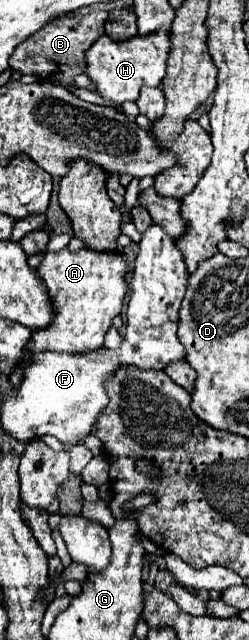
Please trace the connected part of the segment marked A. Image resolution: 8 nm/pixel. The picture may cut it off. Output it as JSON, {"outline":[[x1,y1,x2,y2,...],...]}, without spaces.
{"outline":[[64,247,54,255,46,255,46,259,42,259,40,267,36,269,36,275,46,285,46,291,54,305,54,317,48,327,36,329,32,333,32,339,26,345,26,353,38,355,56,351,78,355,100,349,104,335,112,325,112,319,122,311,128,289,126,273,128,263,122,253,98,253,90,249,70,253]]}

